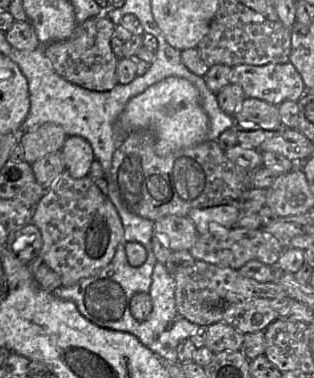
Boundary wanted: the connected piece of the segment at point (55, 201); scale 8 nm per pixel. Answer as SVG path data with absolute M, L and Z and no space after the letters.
M66 171L55 180L33 208L32 223L41 232L43 240L37 257L59 275L62 287L70 287L106 267L112 261L124 235L121 218L108 196L101 192L88 175L76 179Z

